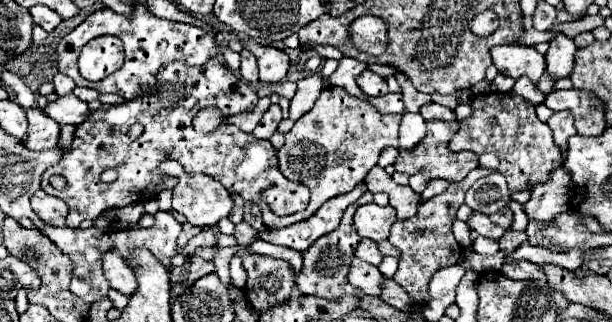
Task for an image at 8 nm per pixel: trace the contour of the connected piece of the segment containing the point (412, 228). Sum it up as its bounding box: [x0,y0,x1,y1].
[389,167,491,305]

